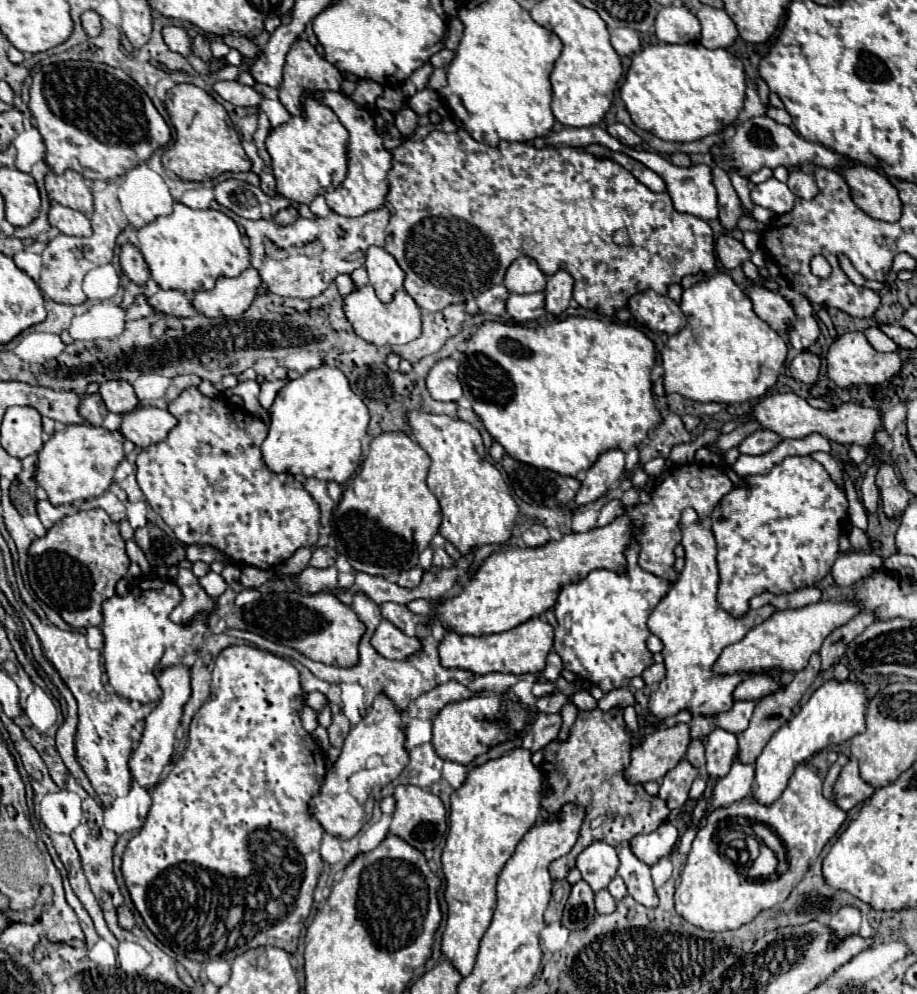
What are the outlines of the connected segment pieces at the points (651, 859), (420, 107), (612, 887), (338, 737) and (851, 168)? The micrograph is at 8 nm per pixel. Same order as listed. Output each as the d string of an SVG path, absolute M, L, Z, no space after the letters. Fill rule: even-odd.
M669 821L661 823L659 829L655 829L653 833L643 833L643 835L635 835L631 839L631 851L647 865L653 865L659 857L669 855L675 847L679 839L677 827L671 825Z
M425 87L425 89L421 89L421 91L417 91L415 95L409 97L409 107L411 107L417 115L427 115L429 111L437 109L439 105L441 105L439 95L437 95L437 91L431 89L431 87Z
M619 875L609 883L609 887L607 887L607 889L609 889L609 893L611 893L617 901L619 901L619 899L623 899L623 897L627 895L627 887L625 887L625 883L623 883L623 879L621 879Z
M337 713L337 715L333 715L333 721L331 721L331 725L329 725L329 741L331 741L331 745L333 747L337 747L337 749L341 749L341 745L343 745L343 739L347 737L347 731L349 731L349 721L347 721L347 717L343 715L343 713Z
M859 163L841 165L835 167L835 171L849 185L853 193L851 197L861 211L865 211L873 219L881 219L889 223L899 219L901 215L899 195L883 173Z

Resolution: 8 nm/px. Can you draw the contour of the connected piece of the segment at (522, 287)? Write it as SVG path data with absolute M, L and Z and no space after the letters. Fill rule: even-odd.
M519 257L507 269L503 285L511 293L535 293L545 289L545 281L545 273L537 267L537 263L531 257Z

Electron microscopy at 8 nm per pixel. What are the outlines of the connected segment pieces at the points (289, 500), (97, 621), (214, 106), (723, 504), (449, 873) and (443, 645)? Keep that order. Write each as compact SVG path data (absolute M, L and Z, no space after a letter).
M189 387L185 389L175 401L169 403L169 411L177 417L177 427L169 431L169 437L163 443L155 443L145 447L139 457L137 457L137 483L147 499L147 503L151 505L151 509L155 513L159 513L163 517L163 521L175 531L175 537L185 543L185 545L211 545L219 551L223 551L225 555L229 555L235 563L245 563L245 565L253 565L257 569L271 569L275 565L285 563L289 557L293 557L293 553L301 547L313 547L317 537L319 537L319 507L317 503L311 499L311 495L305 491L305 487L291 475L291 473L271 473L261 457L261 443L267 437L267 425L255 417L251 417L247 411L241 409L233 409L227 405L227 401L223 397L205 397L197 387Z
M87 509L63 517L47 531L45 537L39 537L31 543L27 557L27 573L31 589L45 605L57 611L61 619L75 629L101 625L103 621L101 603L103 599L115 595L115 583L127 575L127 569L129 569L129 557L125 553L125 541L119 535L117 523L111 521L103 509Z
M179 83L169 91L163 103L177 131L173 145L167 147L161 155L165 169L173 171L183 181L211 181L227 171L235 173L251 169L235 125L231 123L223 105L219 105L209 93L195 85Z
M787 457L775 465L767 475L743 477L745 485L735 485L711 511L711 529L717 539L717 567L719 567L719 609L735 619L749 613L749 601L763 591L773 595L793 593L819 583L833 567L839 555L839 537L847 525L847 497L845 491L829 477L825 467L811 457Z
M515 747L499 759L489 759L483 765L477 765L469 771L465 783L451 793L451 811L449 811L449 835L441 855L443 873L447 879L445 901L447 901L447 927L443 933L443 955L455 965L461 975L469 975L475 957L479 951L479 941L483 939L495 909L495 883L505 861L513 855L515 845L537 821L541 807L541 771L531 763L531 751Z
M533 617L505 633L475 637L447 631L445 639L439 643L439 657L443 667L467 669L475 675L487 675L491 671L525 675L525 673L541 673L545 669L545 659L551 649L553 649L553 627L541 617Z

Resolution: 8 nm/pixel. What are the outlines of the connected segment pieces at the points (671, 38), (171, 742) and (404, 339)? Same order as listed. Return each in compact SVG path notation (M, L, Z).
M685 5L661 7L655 21L655 35L663 43L697 43L699 19Z
M181 665L163 669L159 675L159 685L163 689L163 697L157 703L157 707L145 717L143 737L129 755L129 771L133 775L133 781L137 781L143 789L155 787L159 781L159 775L163 773L163 767L169 763L169 759L173 755L173 747L175 747L175 731L179 727L179 721L181 721L183 705L187 703L187 699L191 695L189 671L183 669Z
M371 285L355 287L349 295L343 297L343 313L351 323L351 327L355 329L355 335L373 345L409 343L421 335L421 309L405 291L397 291L393 301L381 303L375 297L375 291Z

